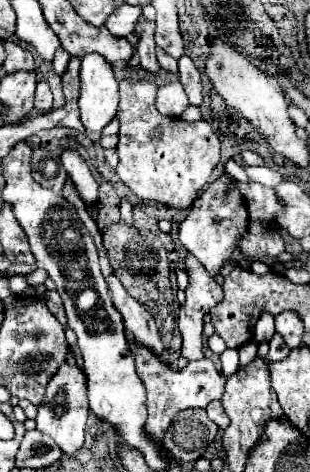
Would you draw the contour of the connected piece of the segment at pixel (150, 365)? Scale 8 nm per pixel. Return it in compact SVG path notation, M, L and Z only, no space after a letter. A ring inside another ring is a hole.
M139 349L133 351L135 363L137 363L137 373L147 389L147 409L149 409L149 419L147 419L147 433L155 437L157 441L163 439L165 429L171 425L173 417L187 409L187 407L207 407L211 401L223 397L223 387L225 387L225 377L217 373L213 361L209 359L199 359L191 361L183 371L173 371L169 365L159 361L151 351Z

